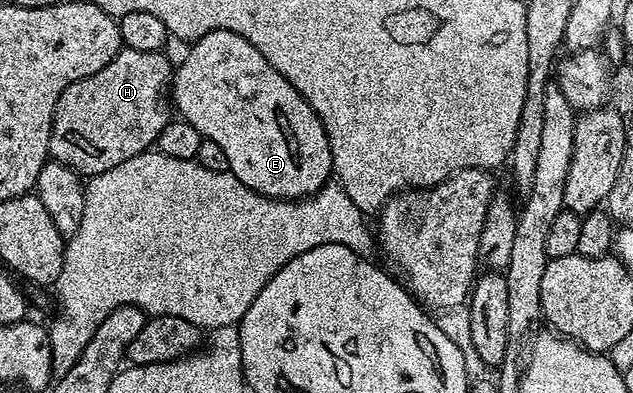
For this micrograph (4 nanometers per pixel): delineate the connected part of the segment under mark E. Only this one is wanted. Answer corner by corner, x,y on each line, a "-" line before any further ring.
213,29
208,35
198,38
187,49
190,50
187,51
186,58
179,65
177,62
172,73
173,108
181,120
192,123
192,127
196,127
196,131
200,131
203,139
219,145
228,159
229,173
233,177
240,179
240,183
244,183
244,187
265,197
274,197
277,201
297,201
304,197
310,197
328,184
334,171
334,164
332,163
332,151
328,147
328,135
324,131
324,123
320,123
320,119
312,111
310,104
300,95
300,91
296,91
296,87
292,87
292,83
288,83
288,79
284,79
284,75
280,75
280,71
273,69
268,63
268,59
264,59
264,55
260,55
260,51
256,51
256,47
252,47
252,43
248,43
248,39
244,39
244,35
236,35
236,31
227,29

